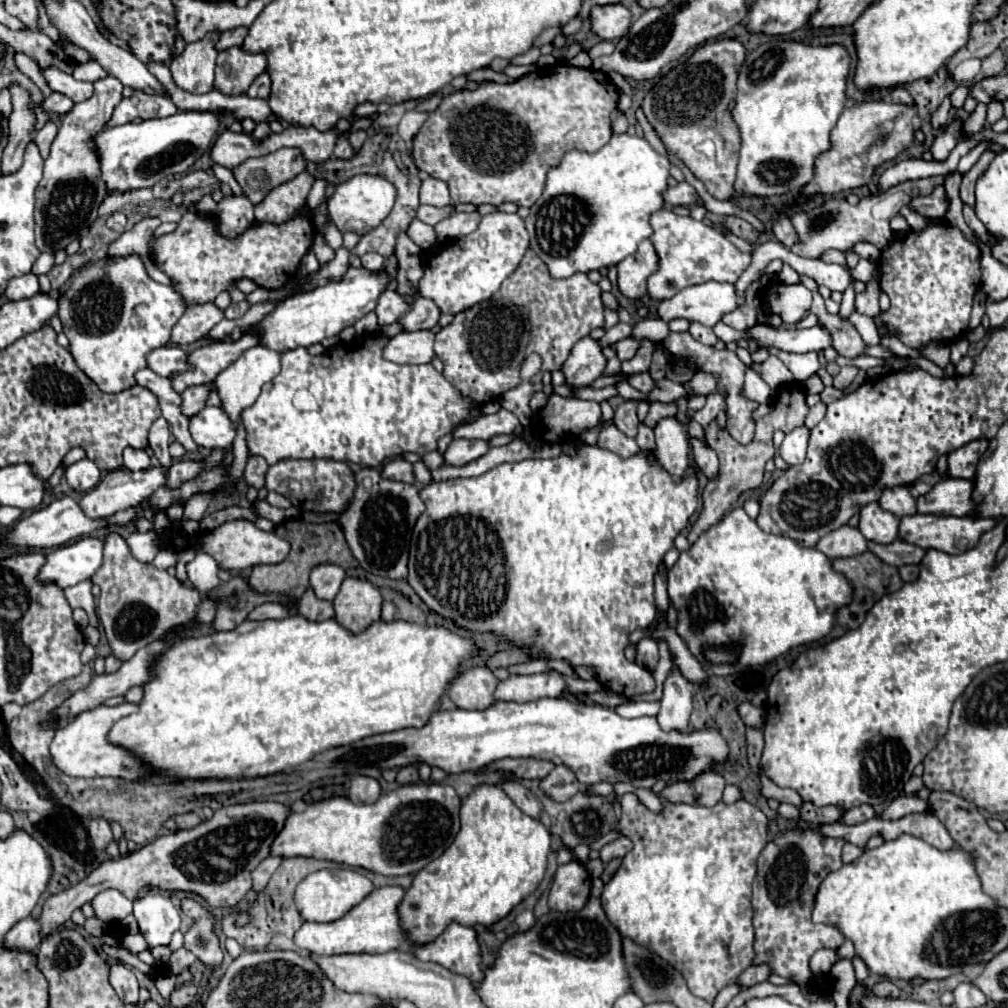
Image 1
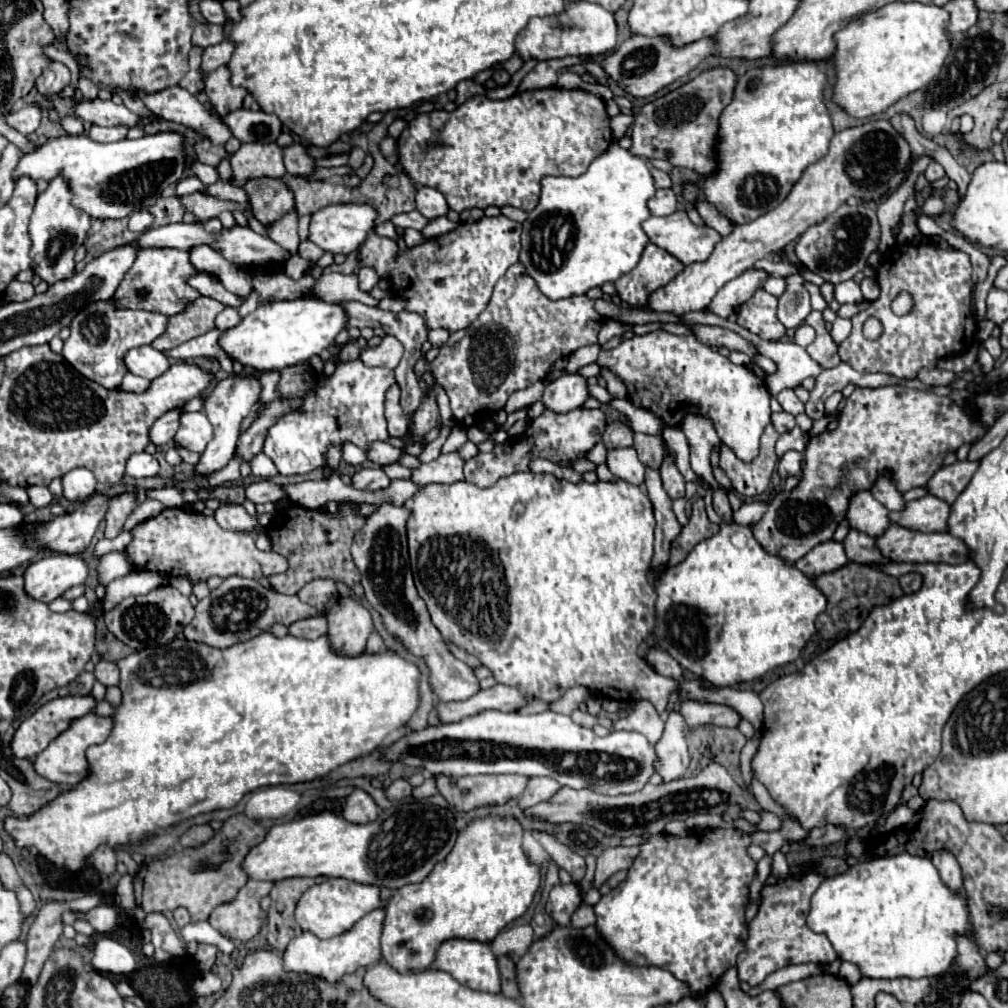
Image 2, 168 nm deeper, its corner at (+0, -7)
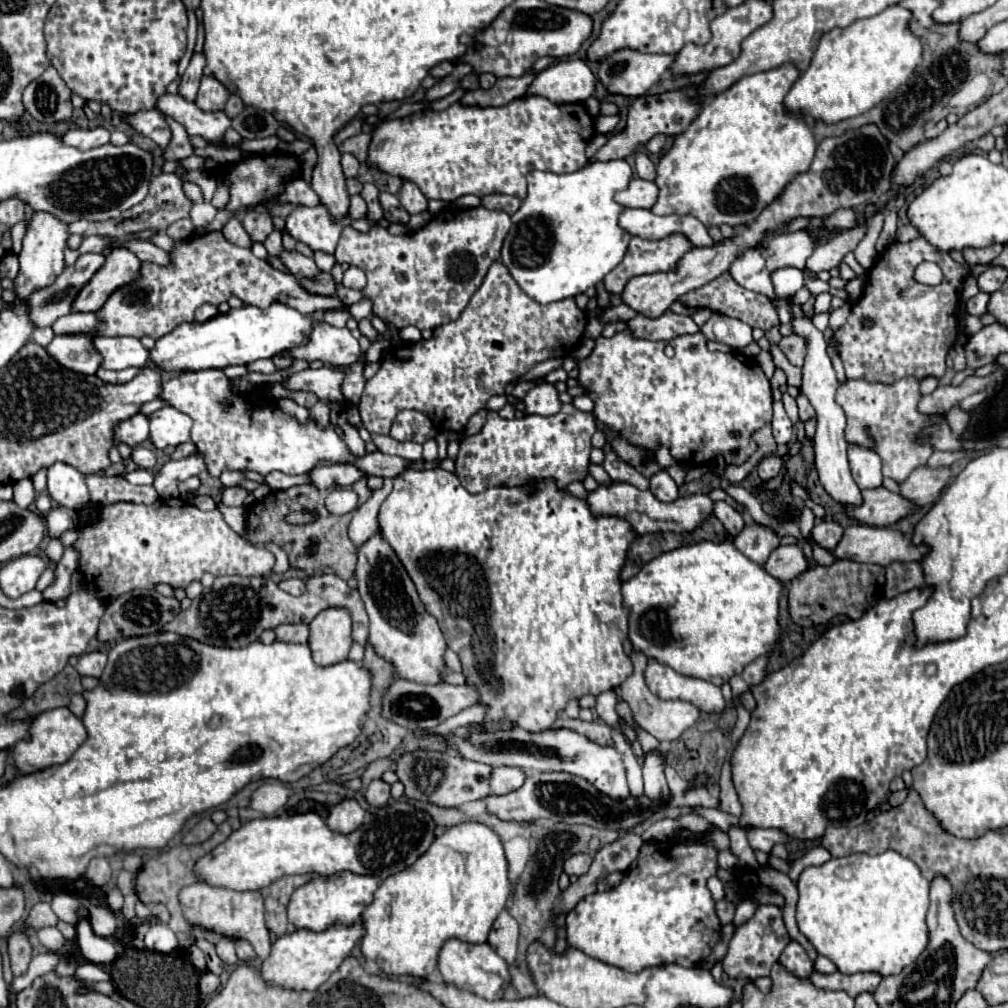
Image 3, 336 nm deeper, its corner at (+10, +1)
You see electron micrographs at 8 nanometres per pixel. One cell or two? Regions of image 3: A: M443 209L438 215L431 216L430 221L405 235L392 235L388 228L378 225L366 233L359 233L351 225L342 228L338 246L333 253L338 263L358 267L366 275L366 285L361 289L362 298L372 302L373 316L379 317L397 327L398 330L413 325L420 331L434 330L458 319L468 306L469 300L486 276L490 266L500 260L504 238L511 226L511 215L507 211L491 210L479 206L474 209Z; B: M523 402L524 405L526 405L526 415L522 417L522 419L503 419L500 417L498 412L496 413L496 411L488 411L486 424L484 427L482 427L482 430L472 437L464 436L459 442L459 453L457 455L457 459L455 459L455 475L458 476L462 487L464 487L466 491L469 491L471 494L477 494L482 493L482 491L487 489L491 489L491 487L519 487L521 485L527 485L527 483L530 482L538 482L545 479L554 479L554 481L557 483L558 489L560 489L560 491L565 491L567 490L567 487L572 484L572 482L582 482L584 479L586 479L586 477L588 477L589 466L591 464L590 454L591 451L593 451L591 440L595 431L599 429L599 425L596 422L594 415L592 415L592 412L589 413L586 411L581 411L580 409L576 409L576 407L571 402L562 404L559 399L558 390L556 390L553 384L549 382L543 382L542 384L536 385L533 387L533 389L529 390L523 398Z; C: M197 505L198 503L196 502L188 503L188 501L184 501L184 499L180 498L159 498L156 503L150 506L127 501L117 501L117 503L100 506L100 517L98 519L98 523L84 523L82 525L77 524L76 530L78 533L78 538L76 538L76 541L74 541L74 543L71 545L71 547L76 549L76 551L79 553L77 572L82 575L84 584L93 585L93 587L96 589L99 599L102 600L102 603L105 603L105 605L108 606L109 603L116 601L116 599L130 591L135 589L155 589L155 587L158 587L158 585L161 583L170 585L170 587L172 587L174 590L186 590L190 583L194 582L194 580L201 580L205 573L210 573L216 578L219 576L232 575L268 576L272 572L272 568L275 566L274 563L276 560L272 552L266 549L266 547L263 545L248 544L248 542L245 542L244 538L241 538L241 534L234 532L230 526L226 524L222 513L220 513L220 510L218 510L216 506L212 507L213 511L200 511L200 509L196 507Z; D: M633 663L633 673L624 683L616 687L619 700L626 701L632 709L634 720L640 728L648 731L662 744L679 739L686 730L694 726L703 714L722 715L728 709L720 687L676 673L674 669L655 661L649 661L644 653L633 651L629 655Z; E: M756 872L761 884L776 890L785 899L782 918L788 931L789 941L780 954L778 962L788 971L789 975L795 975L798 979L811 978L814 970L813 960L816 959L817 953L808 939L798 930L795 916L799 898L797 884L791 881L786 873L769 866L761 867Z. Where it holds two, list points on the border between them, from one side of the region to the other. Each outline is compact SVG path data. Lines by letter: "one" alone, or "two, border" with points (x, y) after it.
A: one
B: two, border (563, 404), (557, 412), (549, 416), (526, 414)
C: one
D: two, border (650, 661), (644, 669), (644, 682), (655, 694), (662, 699), (687, 700), (703, 713)
E: two, border (789, 938), (794, 938), (812, 960)

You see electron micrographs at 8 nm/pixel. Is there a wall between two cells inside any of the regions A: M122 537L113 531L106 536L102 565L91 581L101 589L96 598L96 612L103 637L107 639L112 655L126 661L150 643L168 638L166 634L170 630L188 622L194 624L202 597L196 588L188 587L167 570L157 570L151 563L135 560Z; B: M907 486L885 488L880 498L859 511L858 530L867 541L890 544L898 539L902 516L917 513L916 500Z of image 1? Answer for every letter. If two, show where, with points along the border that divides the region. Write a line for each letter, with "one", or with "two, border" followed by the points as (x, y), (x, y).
A: one
B: two, border (876, 501), (888, 510), (899, 518)

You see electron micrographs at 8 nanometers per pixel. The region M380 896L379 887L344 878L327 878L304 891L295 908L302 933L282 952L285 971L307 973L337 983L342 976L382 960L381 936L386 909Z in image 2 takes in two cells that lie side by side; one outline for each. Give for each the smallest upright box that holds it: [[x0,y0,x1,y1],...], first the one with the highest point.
[[295,878,384,939],[282,905,386,983]]

